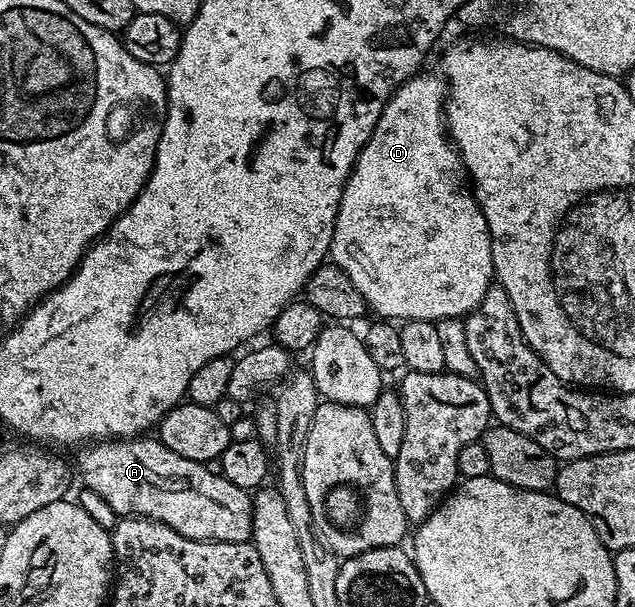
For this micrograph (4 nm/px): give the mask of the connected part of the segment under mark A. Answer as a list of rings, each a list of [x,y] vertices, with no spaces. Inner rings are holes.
[[[127,438],[124,440],[99,440],[91,443],[89,446],[83,447],[82,452],[78,456],[78,472],[82,475],[81,483],[85,487],[91,488],[100,494],[110,505],[112,510],[117,513],[119,517],[125,518],[128,516],[143,516],[149,520],[156,522],[164,522],[164,526],[172,526],[172,530],[176,530],[180,534],[184,534],[184,538],[192,538],[193,540],[215,540],[216,542],[236,542],[237,544],[244,544],[250,540],[252,534],[252,506],[254,501],[251,493],[247,489],[240,486],[232,486],[232,482],[228,482],[217,471],[214,472],[213,467],[206,464],[197,464],[194,460],[188,458],[180,458],[180,454],[176,454],[172,450],[168,450],[168,446],[164,446],[162,441],[157,438]]]

